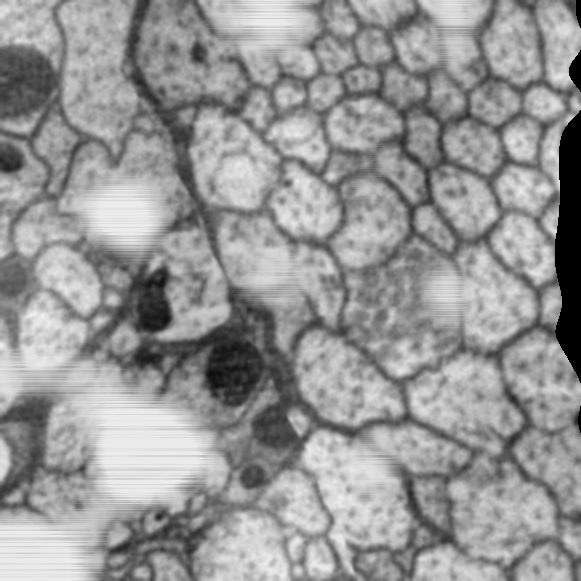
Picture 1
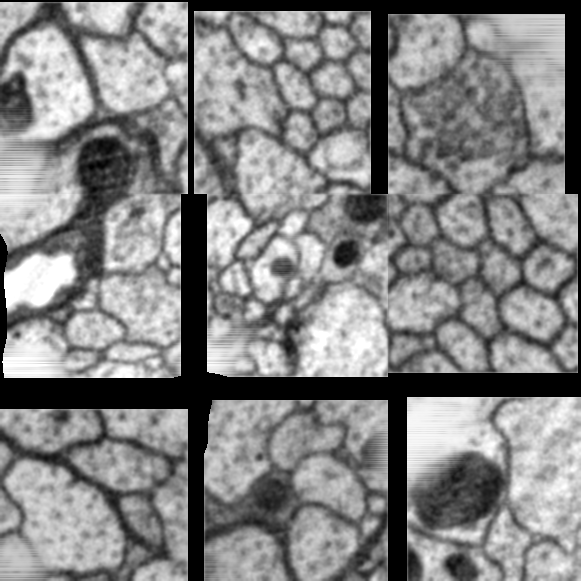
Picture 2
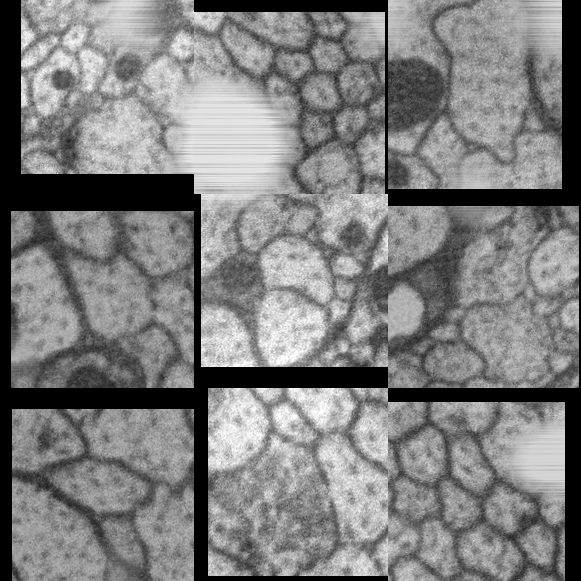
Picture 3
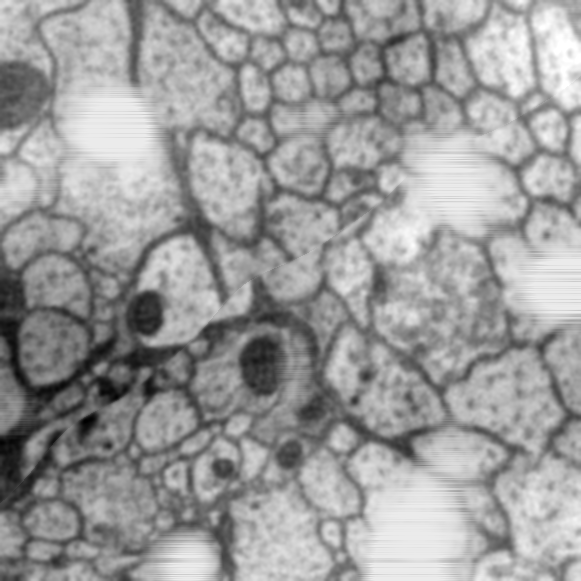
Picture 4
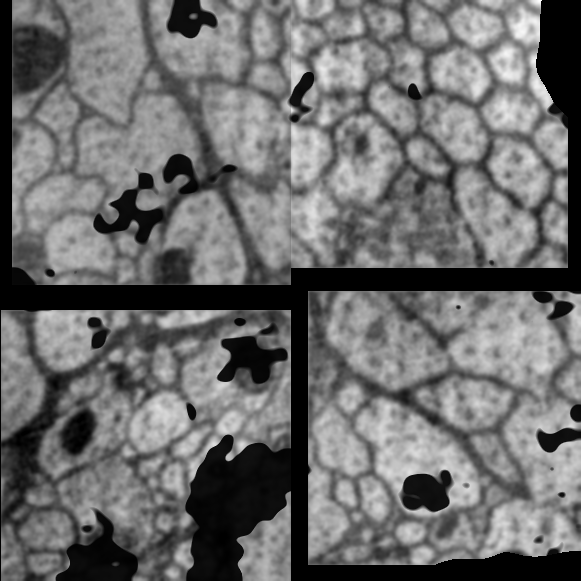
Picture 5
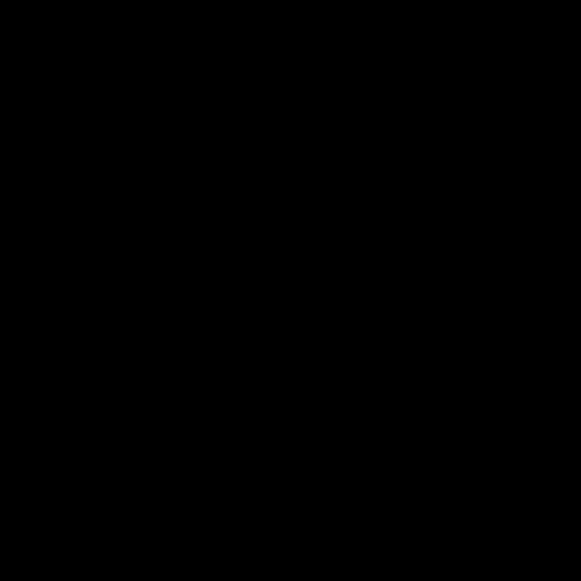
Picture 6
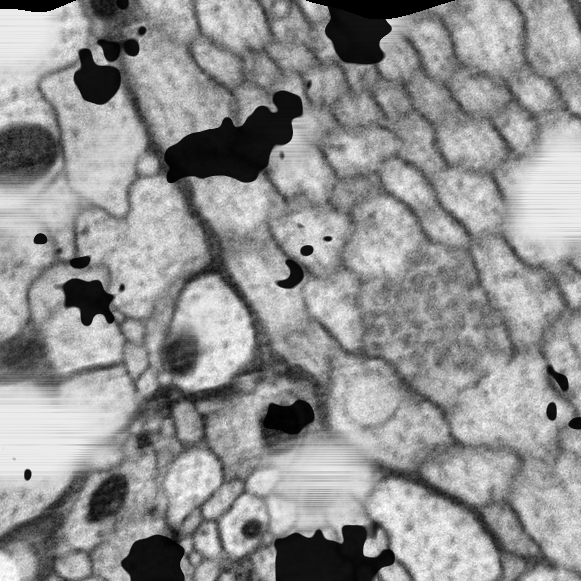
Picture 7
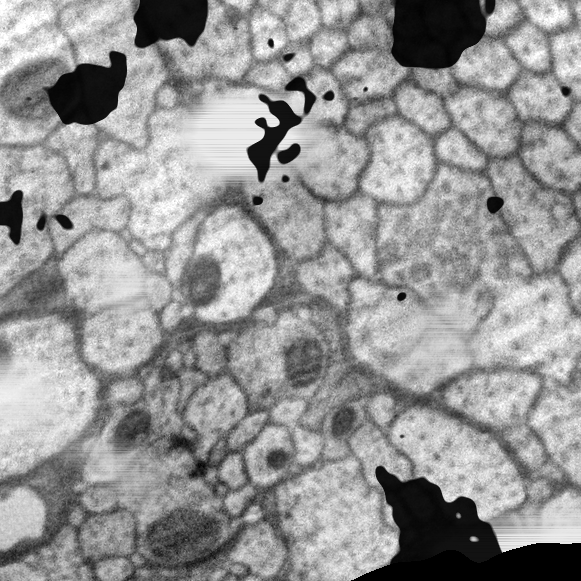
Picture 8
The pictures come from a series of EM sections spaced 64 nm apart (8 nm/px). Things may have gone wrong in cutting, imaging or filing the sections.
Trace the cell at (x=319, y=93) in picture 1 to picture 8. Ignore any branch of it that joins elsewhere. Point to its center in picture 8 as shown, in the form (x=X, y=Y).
(x=328, y=46)

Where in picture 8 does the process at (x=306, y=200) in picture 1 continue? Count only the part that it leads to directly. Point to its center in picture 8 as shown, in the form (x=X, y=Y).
(x=330, y=161)

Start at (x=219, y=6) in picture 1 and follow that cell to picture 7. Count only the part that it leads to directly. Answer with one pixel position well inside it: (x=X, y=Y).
(x=228, y=67)

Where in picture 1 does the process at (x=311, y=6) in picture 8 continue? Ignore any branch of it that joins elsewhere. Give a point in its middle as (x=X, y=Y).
(x=300, y=62)

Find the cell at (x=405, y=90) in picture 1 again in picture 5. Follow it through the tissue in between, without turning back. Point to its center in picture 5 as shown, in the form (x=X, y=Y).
(x=385, y=24)

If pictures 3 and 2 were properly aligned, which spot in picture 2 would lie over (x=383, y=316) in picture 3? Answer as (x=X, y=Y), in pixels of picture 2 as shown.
(x=11, y=129)

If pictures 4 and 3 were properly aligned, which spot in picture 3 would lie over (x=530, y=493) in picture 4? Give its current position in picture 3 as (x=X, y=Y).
(x=167, y=518)

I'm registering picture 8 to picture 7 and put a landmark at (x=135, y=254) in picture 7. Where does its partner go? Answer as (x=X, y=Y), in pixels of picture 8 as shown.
(x=156, y=188)

